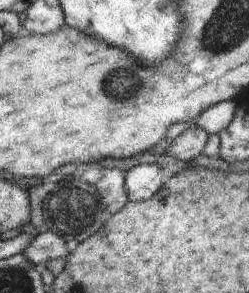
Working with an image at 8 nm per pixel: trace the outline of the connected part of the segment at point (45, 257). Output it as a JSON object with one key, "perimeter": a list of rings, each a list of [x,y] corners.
{"perimeter":[[[47,230],[44,233],[37,233],[21,254],[25,255],[36,268],[43,269],[47,261],[67,259],[69,252],[66,240]]]}

